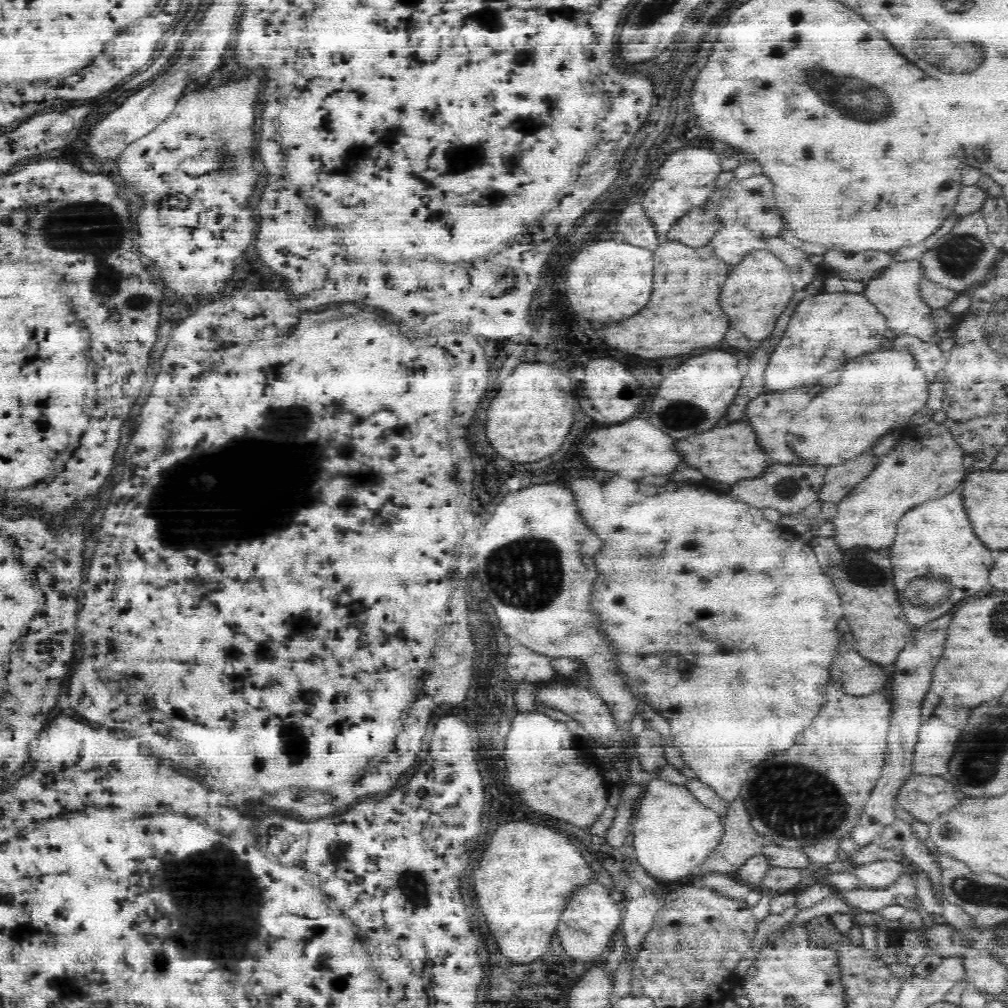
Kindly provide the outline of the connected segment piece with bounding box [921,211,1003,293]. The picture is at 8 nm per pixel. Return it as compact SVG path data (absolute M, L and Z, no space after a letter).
M979 211L962 217L956 228L944 236L936 248L922 255L921 266L923 274L928 279L949 290L962 293L984 280L988 272L991 272L992 264L995 264L1002 253L1002 250L991 244L984 214Z

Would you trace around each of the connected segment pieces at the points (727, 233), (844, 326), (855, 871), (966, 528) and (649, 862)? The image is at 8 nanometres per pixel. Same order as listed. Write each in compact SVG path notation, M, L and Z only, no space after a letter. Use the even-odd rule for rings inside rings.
M738 221L721 225L708 246L726 264L738 264L748 252L767 250L764 236L754 233L744 223Z
M853 293L816 294L798 304L790 318L788 330L766 364L764 390L791 391L808 386L814 378L834 372L844 360L854 358L880 345L887 322L878 309L864 296Z
M882 860L852 867L848 872L858 878L861 886L874 890L890 888L906 870L900 860Z
M950 494L940 500L930 499L908 510L898 524L890 562L894 566L894 584L901 608L902 602L908 602L922 610L934 610L932 608L932 599L934 599L942 610L950 606L946 613L957 603L964 602L964 598L972 598L974 594L980 596L990 589L986 586L990 586L988 576L995 563L992 560L992 552L984 548L982 542L972 534L970 524L964 516L960 494ZM918 576L928 576L938 580L948 578L952 588L948 584L946 586L928 584L932 582L927 582L927 579L925 582L927 577Z
M661 778L646 783L633 818L630 828L638 862L660 882L696 874L724 834L717 812L704 806L686 787L670 784Z

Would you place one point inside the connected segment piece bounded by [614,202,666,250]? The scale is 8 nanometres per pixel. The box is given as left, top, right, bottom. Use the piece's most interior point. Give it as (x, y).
(633, 226)

